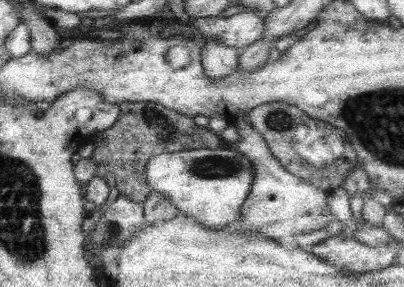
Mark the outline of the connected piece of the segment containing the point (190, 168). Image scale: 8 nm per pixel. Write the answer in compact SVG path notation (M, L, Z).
M234 147L160 153L148 159L144 172L151 192L164 195L179 212L206 228L221 230L240 219L254 177L252 160Z

